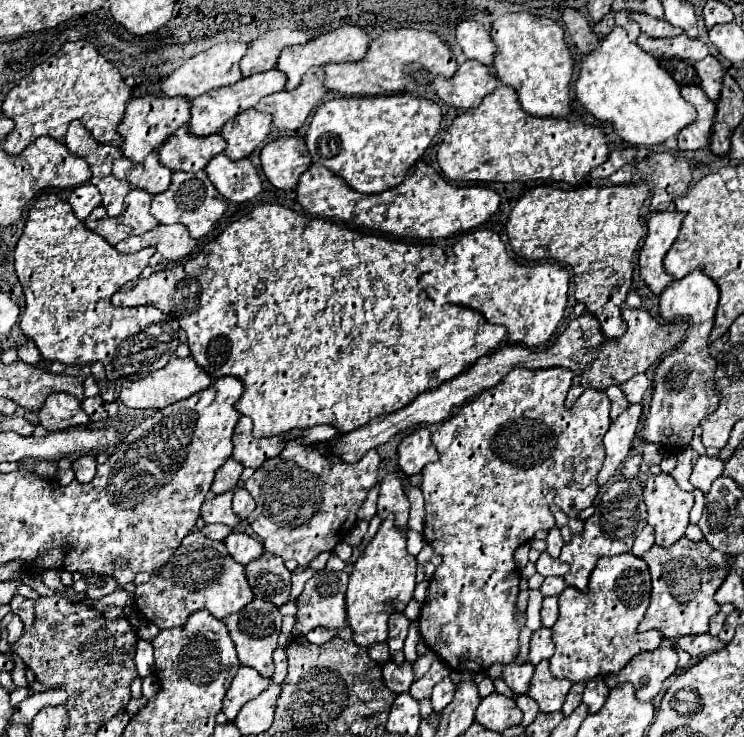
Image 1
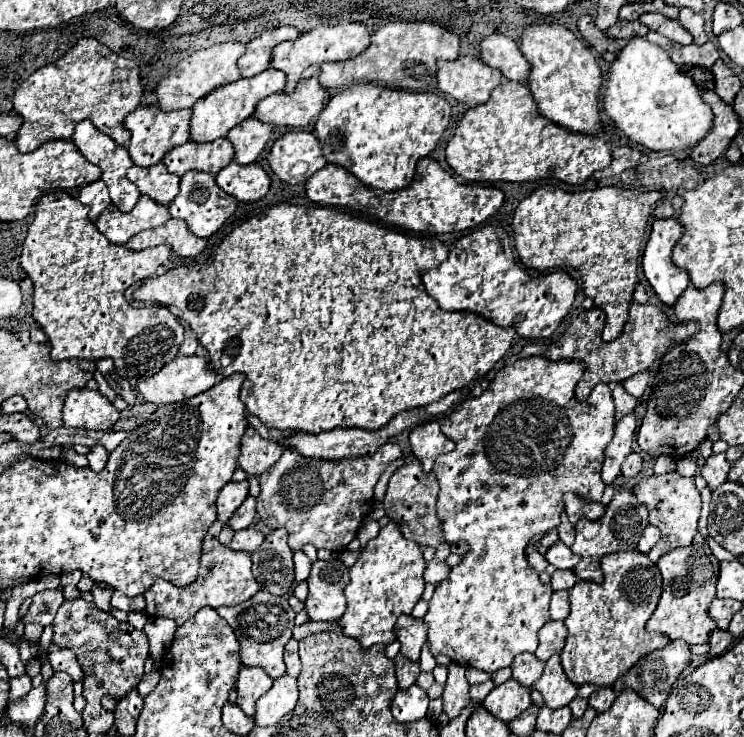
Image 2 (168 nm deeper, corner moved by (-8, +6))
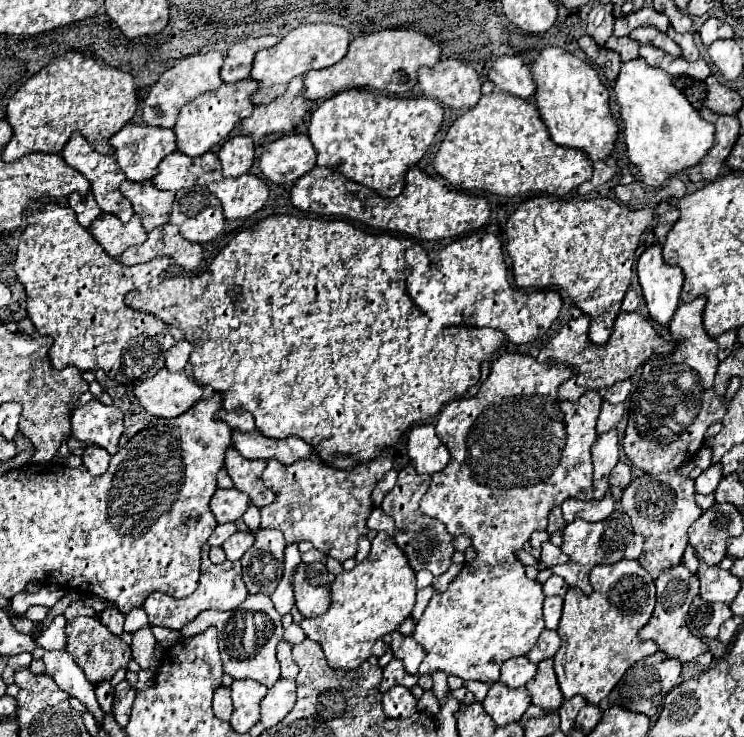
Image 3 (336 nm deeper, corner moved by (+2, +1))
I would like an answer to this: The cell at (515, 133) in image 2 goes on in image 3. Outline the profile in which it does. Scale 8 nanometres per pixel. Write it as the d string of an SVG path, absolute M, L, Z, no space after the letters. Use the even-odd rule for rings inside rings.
M506 92L484 94L474 108L450 126L434 158L436 172L458 190L484 190L500 196L548 192L566 196L592 178L592 160L582 150L552 142L534 102Z

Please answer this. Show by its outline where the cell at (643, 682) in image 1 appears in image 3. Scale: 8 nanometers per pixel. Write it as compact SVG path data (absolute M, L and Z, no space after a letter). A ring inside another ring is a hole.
M658 650L656 654L642 658L632 668L628 668L628 672L622 676L622 680L608 694L606 702L608 702L608 706L622 706L632 712L654 716L658 712L664 696L678 684L680 670L682 670L682 662L674 662L674 658L666 658L666 654L662 654Z

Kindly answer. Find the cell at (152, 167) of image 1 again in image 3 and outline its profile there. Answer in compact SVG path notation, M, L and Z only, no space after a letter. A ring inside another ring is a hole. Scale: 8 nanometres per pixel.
M124 180L120 186L120 192L132 202L134 212L142 218L142 226L148 232L168 222L170 208L174 202L174 192L158 190L152 184L152 180L146 180L146 182Z

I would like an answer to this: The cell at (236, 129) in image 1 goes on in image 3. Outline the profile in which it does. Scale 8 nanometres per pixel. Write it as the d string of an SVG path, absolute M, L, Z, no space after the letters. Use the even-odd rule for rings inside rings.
M234 136L228 138L220 152L218 158L222 162L222 172L224 176L242 176L250 170L254 162L254 142L250 136Z

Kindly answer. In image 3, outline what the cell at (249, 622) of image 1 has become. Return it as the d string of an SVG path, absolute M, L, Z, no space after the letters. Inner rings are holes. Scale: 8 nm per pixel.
M250 594L238 610L206 610L194 618L194 622L186 624L180 632L182 636L190 636L196 632L206 630L208 626L218 628L218 640L220 640L220 654L224 662L224 672L232 678L252 678L266 688L272 688L274 682L280 678L280 664L276 660L276 644L282 640L284 628L282 628L282 616L274 610L272 600L264 594Z

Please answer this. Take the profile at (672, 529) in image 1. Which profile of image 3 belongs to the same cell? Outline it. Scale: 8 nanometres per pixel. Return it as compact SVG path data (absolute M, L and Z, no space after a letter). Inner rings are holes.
M674 470L658 476L642 474L634 478L624 488L622 508L630 516L634 532L646 538L638 562L652 578L656 578L662 570L668 570L682 560L682 554L688 546L688 528L702 514L702 508L694 502L694 480L678 476Z

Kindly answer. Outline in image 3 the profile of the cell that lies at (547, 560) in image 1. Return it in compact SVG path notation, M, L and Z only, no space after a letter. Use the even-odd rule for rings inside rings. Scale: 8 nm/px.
M544 542L544 544L542 544L542 556L540 556L540 562L546 564L548 568L558 566L558 564L566 564L568 560L570 560L570 558L568 558L558 546L554 546L552 542Z

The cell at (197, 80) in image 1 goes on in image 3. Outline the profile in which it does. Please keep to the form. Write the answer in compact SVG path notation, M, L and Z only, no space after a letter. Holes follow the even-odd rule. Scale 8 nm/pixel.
M206 52L206 54L192 54L182 60L178 60L176 66L166 70L160 80L150 88L148 98L144 100L144 122L150 126L162 126L162 128L172 128L178 116L178 110L188 104L190 100L198 98L204 92L218 90L224 82L220 78L220 68L222 68L224 56L220 52Z

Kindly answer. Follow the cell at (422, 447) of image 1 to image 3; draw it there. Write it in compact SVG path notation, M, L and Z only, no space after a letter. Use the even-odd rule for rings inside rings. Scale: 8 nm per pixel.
M418 424L408 432L408 456L418 474L440 472L448 464L448 448L438 440L432 424Z

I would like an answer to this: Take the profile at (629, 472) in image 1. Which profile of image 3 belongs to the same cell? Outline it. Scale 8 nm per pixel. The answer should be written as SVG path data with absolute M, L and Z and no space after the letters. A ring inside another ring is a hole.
M618 462L610 474L610 486L624 488L630 482L630 466L626 462Z

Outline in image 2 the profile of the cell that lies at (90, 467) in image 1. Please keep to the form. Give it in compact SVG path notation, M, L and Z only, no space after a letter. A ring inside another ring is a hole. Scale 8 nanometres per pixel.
M94 445L94 447L90 449L90 453L86 455L86 457L88 457L88 463L90 463L90 469L96 471L96 473L100 473L100 471L106 467L108 455L110 455L110 453L108 453L102 445Z

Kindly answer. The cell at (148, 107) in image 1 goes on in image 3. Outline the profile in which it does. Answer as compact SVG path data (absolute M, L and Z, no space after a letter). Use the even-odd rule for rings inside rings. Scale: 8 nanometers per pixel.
M126 124L110 138L110 146L116 150L114 158L118 166L124 170L126 178L132 182L150 180L156 174L156 166L164 156L176 150L176 134L170 128L158 128L148 124Z

